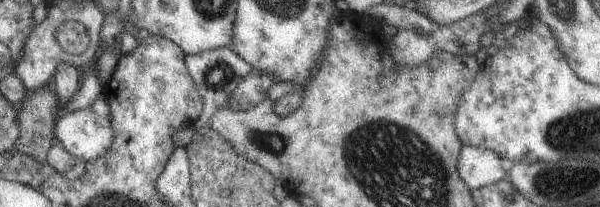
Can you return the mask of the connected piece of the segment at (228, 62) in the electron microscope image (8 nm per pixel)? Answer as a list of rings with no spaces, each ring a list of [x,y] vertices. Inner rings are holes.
[[[228,46],[219,49],[206,50],[197,54],[185,54],[183,57],[184,65],[193,85],[197,87],[197,93],[201,97],[203,104],[201,113],[191,125],[194,132],[201,132],[208,126],[211,115],[219,108],[225,107],[229,95],[233,89],[249,73],[250,66],[242,61]]]

